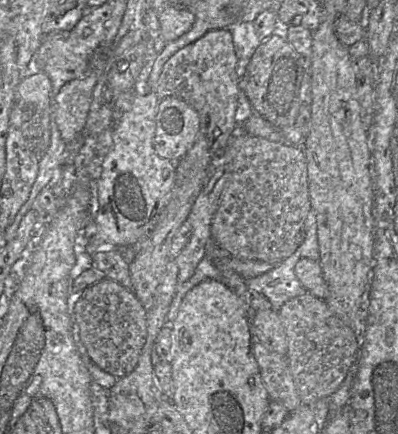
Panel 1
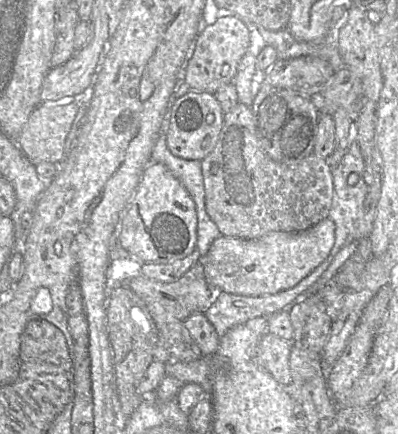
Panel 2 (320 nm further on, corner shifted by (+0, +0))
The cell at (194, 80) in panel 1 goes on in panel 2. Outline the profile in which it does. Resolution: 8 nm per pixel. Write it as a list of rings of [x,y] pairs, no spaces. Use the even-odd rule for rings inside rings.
[[[220,17],[214,23],[206,25],[197,35],[195,42],[195,50],[188,61],[184,82],[192,90],[214,94],[223,85],[234,81],[239,62],[249,51],[250,31],[237,17]]]

